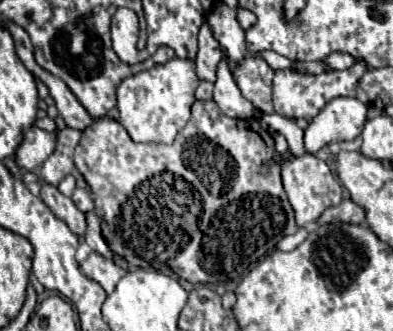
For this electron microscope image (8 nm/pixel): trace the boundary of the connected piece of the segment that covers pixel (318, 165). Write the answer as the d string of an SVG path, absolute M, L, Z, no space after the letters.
M275 135L275 159L273 159L273 163L275 161L281 165L283 187L285 187L285 193L289 197L289 203L291 203L291 207L295 211L295 219L297 219L297 225L299 227L305 227L305 225L317 221L327 207L333 207L333 205L339 205L341 203L341 199L343 199L341 197L343 187L333 177L329 165L325 161L317 159L311 153L307 153L303 157L291 157L289 155L289 147L287 147L287 141L285 141L283 135Z

